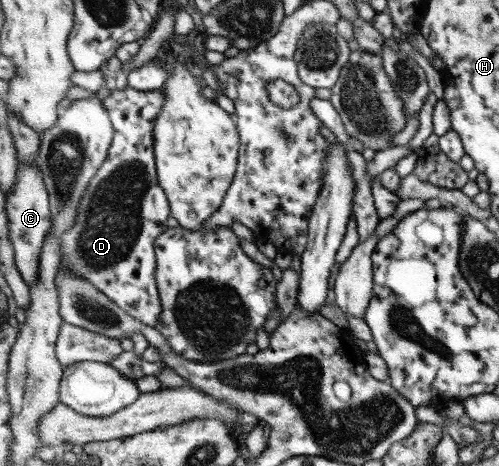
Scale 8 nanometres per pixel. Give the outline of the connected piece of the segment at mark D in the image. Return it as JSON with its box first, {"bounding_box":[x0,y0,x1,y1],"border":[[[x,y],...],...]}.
{"bounding_box":[63,86,169,326],"border":[[[127,86],[104,100],[115,135],[109,157],[93,178],[78,208],[76,223],[63,235],[64,264],[91,281],[132,317],[154,326],[162,313],[157,286],[157,237],[169,227],[169,197],[159,181],[154,144],[154,122],[166,104],[164,91],[142,91]]]}

